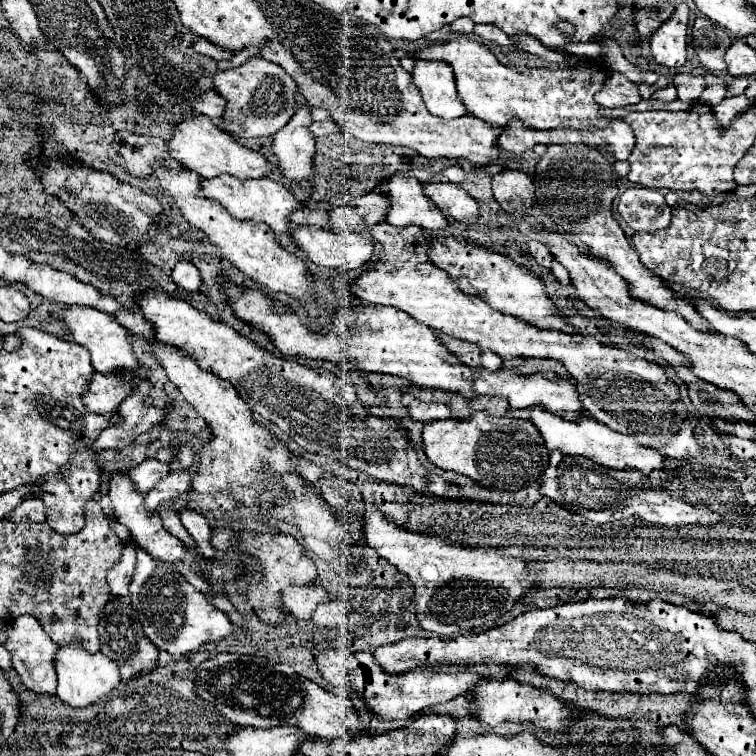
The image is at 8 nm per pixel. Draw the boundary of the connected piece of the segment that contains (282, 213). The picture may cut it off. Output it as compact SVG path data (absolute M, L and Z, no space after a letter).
M222 174L222 176L216 176L212 180L202 180L196 196L220 202L238 220L266 222L274 232L288 230L288 214L292 214L292 210L300 208L300 204L296 202L294 194L288 188L284 188L282 184L274 182L272 178L236 180L236 178L228 176L228 174Z

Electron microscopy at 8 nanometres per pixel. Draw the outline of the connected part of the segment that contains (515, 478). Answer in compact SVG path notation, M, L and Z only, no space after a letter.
M474 414L474 418L470 418L468 422L440 420L424 424L422 448L434 466L464 474L472 478L478 486L492 490L516 492L524 486L538 482L540 474L548 466L548 454L532 454L532 452L548 452L544 450L544 442L540 442L540 434L536 434L536 426L532 426L530 422L516 422L514 418L488 418L488 414Z

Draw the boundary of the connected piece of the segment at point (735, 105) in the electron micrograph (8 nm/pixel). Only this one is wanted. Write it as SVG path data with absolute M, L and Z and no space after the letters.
M744 94L742 96L734 96L734 98L724 98L720 104L716 104L712 108L714 116L716 116L716 122L718 122L718 128L726 130L730 126L730 122L742 114L746 108L750 108L754 102L750 102Z

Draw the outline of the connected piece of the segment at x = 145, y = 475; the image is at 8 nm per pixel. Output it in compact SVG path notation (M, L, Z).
M142 462L138 468L130 470L130 478L140 494L150 492L160 478L168 474L170 466L164 462Z

